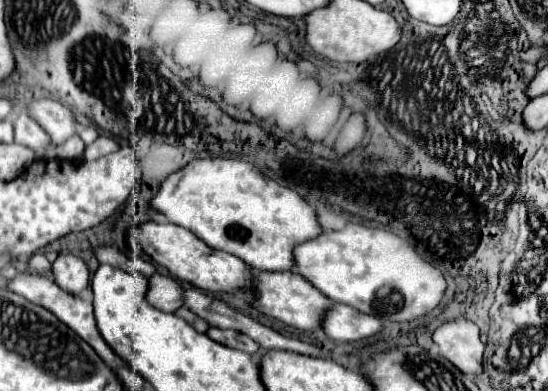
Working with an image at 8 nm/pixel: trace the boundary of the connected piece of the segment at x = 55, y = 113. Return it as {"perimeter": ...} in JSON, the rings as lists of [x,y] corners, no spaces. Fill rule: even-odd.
{"perimeter":[[[36,99],[28,103],[26,109],[28,115],[50,135],[54,143],[64,143],[70,135],[76,133],[76,119],[72,111],[54,99]]]}

